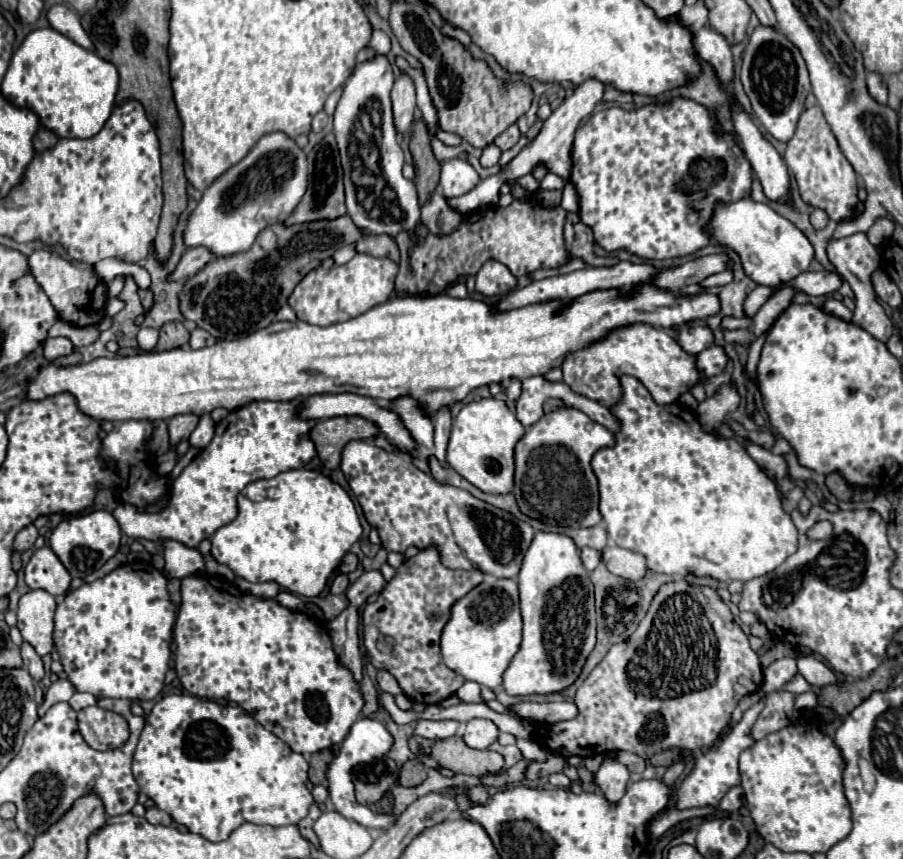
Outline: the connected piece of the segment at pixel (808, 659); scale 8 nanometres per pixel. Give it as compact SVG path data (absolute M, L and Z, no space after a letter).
M812 655L798 657L796 663L798 663L798 673L814 687L824 687L828 683L838 681L838 677L832 673L832 669L826 663L820 659L814 659Z

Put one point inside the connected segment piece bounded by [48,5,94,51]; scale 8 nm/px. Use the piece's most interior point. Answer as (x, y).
(63, 19)

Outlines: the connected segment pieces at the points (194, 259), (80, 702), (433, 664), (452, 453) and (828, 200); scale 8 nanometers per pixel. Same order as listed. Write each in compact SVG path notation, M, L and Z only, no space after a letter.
M204 247L186 249L184 255L182 255L182 259L180 259L180 263L176 265L176 269L168 275L168 281L186 281L194 273L198 273L210 259L212 259L212 255Z
M76 691L68 703L70 703L70 707L74 711L80 711L80 709L84 709L88 705L96 705L96 697L92 693L80 693L80 691Z
M424 549L406 559L392 581L362 613L364 645L374 667L390 671L406 697L414 703L436 705L454 695L464 677L448 669L440 657L440 633L450 619L450 607L482 581L482 571L448 569L440 563L436 549Z
M486 397L466 403L452 421L446 463L484 493L510 493L514 485L514 445L524 427L504 401Z
M810 107L800 115L796 133L788 141L784 161L788 163L790 173L794 175L802 199L818 209L824 209L830 219L844 221L856 215L858 207L858 181L852 165L842 155L836 137L832 135L820 107Z

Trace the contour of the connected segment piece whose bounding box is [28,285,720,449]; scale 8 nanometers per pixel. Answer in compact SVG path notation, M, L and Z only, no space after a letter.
M652 285L638 287L634 299L624 299L618 293L618 289L608 289L608 291L594 291L594 293L586 293L582 297L576 297L572 301L572 305L564 305L564 301L548 301L548 303L536 303L536 305L528 305L528 307L522 307L522 309L514 309L514 311L508 311L508 313L496 313L490 303L482 303L482 301L476 301L476 299L454 299L454 297L450 297L446 293L432 295L432 297L406 295L406 297L392 297L384 305L376 305L370 311L366 311L366 313L354 317L354 319L348 319L348 321L342 321L342 323L334 323L334 325L328 325L328 327L316 327L316 325L310 325L310 323L304 323L304 321L276 321L270 327L258 329L256 333L252 333L252 335L248 335L248 337L244 337L240 341L218 341L212 347L204 347L204 349L192 349L189 344L186 344L184 347L170 349L170 351L160 351L160 353L138 353L138 355L132 355L132 357L94 359L94 361L86 363L86 365L74 365L74 367L56 367L54 365L56 357L69 355L73 352L73 344L68 337L50 337L50 339L44 341L44 357L48 359L48 365L42 367L36 373L34 379L30 379L28 399L44 399L44 397L50 397L50 395L56 395L56 393L62 393L62 391L70 391L76 397L80 411L90 415L90 417L94 417L94 419L98 419L98 421L104 421L104 419L106 421L116 421L116 419L118 421L126 421L126 419L166 421L166 419L170 419L174 415L180 415L180 413L194 413L194 415L200 417L200 421L198 421L198 430L194 430L190 435L189 443L192 447L203 449L210 443L215 433L215 423L212 421L211 413L216 407L224 407L228 411L234 411L234 409L238 409L238 407L242 407L242 405L246 405L246 403L250 403L254 399L256 401L290 401L290 399L296 399L296 397L322 395L322 393L354 393L354 395L364 395L364 397L374 397L374 399L378 397L378 399L386 399L386 401L392 401L392 399L402 397L402 395L410 395L410 397L414 397L420 403L420 407L426 413L432 415L442 405L452 405L454 401L462 401L472 389L476 389L480 385L502 383L502 381L508 381L512 377L526 379L526 377L532 377L532 375L546 375L550 369L560 367L568 353L586 347L594 339L606 337L606 333L616 329L616 327L624 327L624 325L630 325L630 323L650 323L654 327L670 329L672 325L682 325L686 321L704 319L704 317L714 315L718 311L720 311L718 295L700 293L700 295L694 295L690 299L686 299L686 297L678 297L678 295L670 293L670 291L656 289Z

